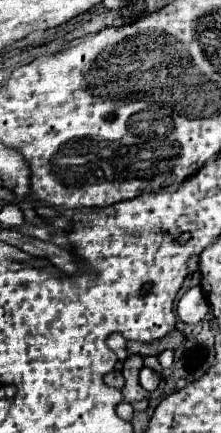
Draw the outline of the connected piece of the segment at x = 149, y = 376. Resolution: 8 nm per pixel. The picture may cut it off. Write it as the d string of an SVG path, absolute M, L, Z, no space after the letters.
M142 368L140 370L140 386L144 390L148 390L148 392L156 390L158 388L158 382L160 382L160 376L154 370L150 370L150 368Z

